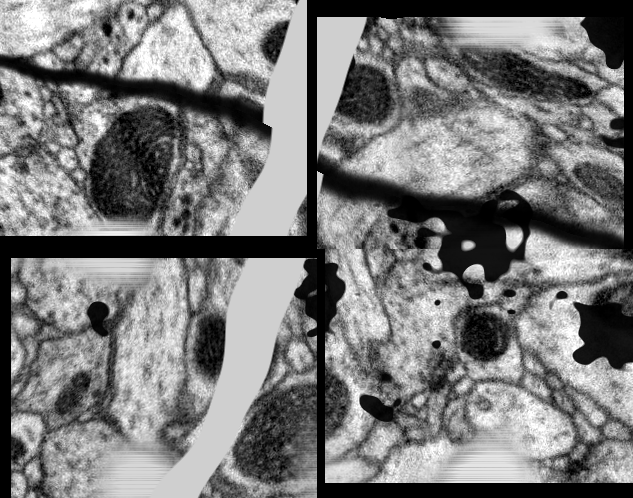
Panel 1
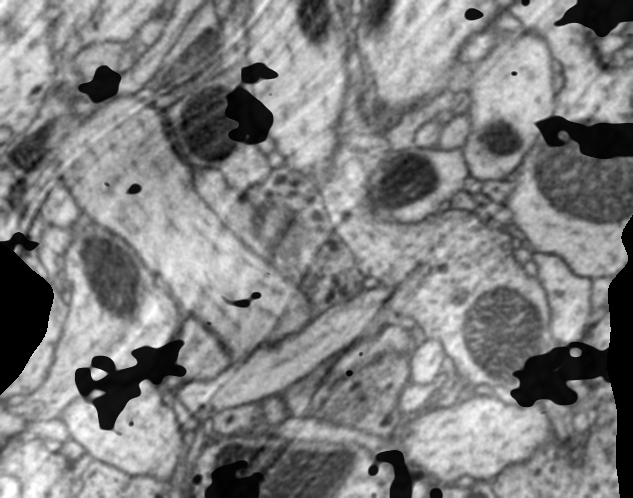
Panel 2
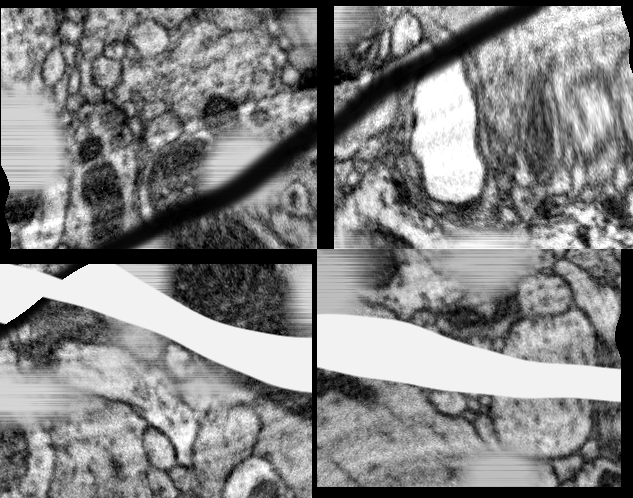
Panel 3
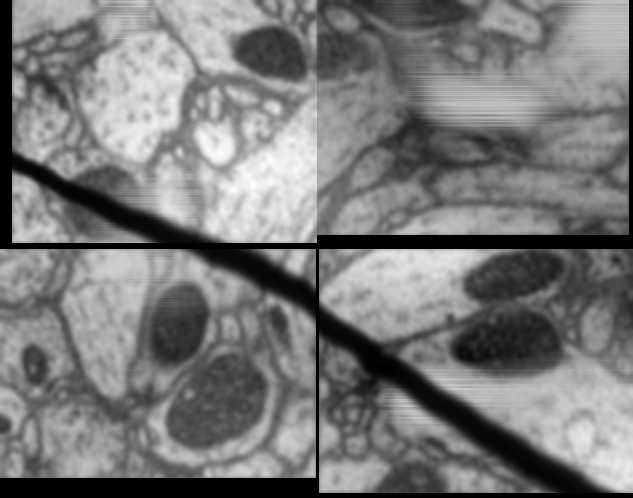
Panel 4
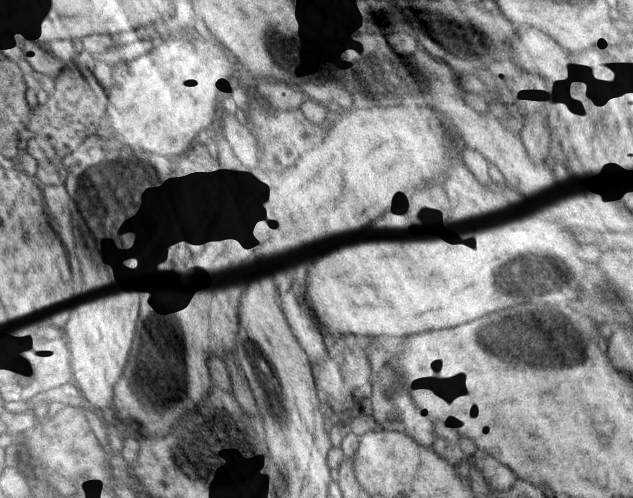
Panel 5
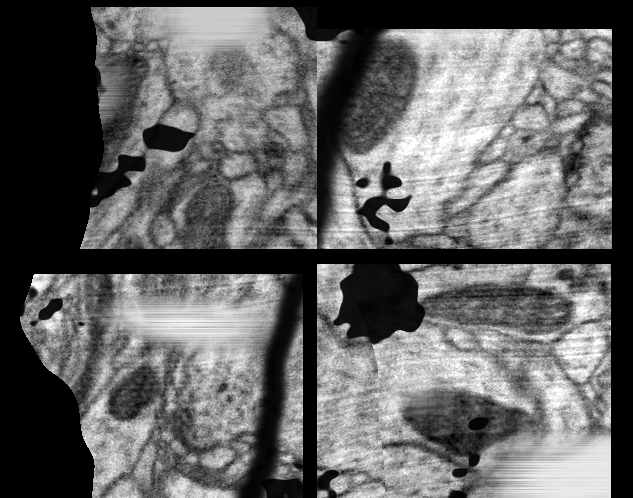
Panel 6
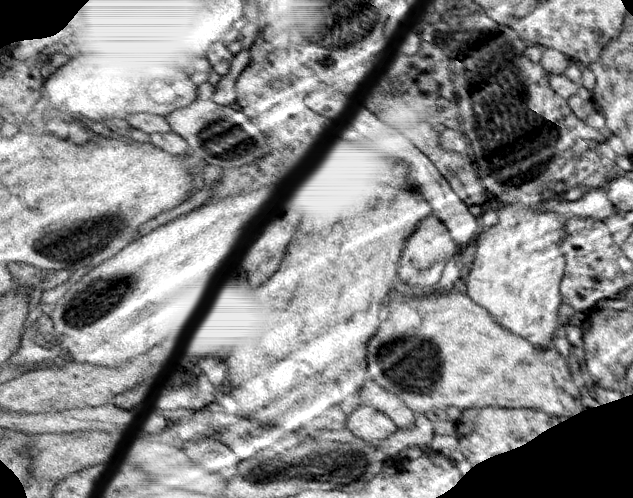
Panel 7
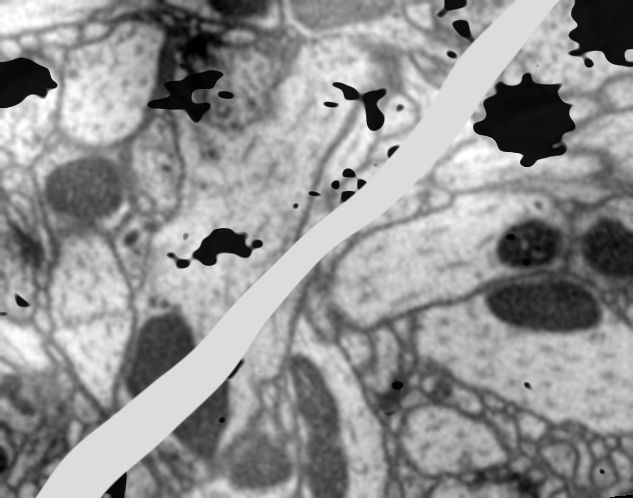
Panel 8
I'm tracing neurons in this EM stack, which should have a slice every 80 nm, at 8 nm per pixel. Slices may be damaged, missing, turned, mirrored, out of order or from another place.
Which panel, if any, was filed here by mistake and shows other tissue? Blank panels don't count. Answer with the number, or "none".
3

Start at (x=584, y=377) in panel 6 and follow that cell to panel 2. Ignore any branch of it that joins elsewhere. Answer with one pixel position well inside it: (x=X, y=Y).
(x=569, y=294)

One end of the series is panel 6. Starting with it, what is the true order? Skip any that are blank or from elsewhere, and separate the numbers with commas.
6, 8, 5, 4, 1, 7, 2

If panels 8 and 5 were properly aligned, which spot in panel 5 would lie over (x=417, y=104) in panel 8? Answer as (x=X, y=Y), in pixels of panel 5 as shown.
(x=456, y=196)

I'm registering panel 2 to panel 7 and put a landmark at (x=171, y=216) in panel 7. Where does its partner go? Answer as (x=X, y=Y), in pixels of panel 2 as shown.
(x=356, y=102)

